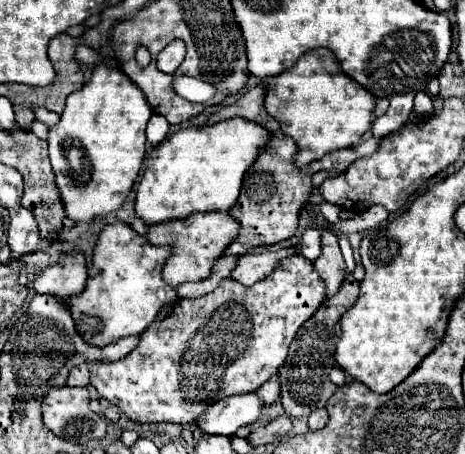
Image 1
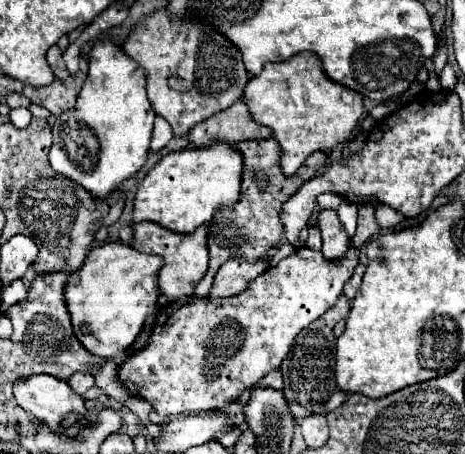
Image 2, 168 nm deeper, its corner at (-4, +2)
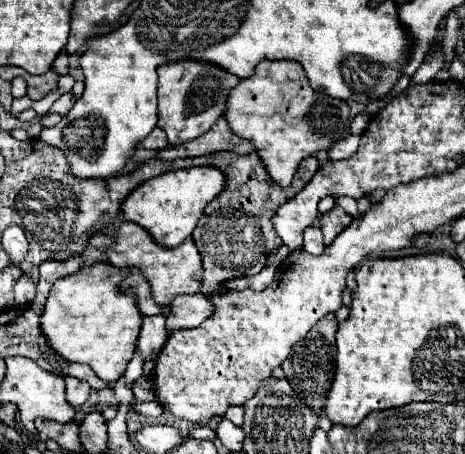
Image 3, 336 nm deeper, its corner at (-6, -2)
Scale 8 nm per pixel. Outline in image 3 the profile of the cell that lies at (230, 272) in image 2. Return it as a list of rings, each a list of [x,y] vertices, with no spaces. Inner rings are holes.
[[[179,295],[171,301],[167,315],[167,335],[181,329],[195,329],[211,315],[211,301],[205,295]]]

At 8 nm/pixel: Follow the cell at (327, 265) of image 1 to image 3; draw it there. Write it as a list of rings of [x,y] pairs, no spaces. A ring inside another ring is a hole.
[[[333,207],[333,209],[327,211],[325,215],[321,215],[319,227],[321,227],[323,235],[325,235],[325,245],[331,245],[333,239],[335,239],[345,227],[349,227],[351,221],[353,221],[353,217],[351,217],[349,213],[345,213],[343,209],[339,209],[339,207]]]

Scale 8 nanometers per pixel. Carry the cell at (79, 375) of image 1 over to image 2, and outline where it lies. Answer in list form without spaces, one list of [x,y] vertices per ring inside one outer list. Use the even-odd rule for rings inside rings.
[[[79,371],[75,373],[71,379],[69,379],[69,385],[73,387],[75,393],[83,395],[87,389],[91,389],[95,385],[95,377],[91,373],[85,373],[85,371]]]

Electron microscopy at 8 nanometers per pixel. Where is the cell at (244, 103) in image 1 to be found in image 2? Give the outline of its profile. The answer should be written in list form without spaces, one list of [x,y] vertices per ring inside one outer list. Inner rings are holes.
[[[235,101],[229,109],[223,109],[221,113],[201,121],[201,125],[195,125],[189,131],[189,141],[195,147],[209,145],[211,141],[229,141],[239,143],[247,139],[267,139],[271,137],[271,129],[257,125],[257,121],[251,117],[247,103]]]

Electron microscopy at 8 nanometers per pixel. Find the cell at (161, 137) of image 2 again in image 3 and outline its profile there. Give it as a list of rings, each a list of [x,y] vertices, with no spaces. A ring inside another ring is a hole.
[[[155,129],[155,131],[151,131],[151,135],[147,137],[147,139],[143,139],[141,141],[141,147],[145,147],[145,149],[153,149],[153,151],[159,151],[159,149],[165,149],[169,143],[167,143],[167,137],[165,137],[165,133],[163,133],[163,129]]]

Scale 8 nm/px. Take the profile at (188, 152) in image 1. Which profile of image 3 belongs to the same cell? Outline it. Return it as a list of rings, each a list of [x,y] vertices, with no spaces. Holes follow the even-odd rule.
[[[191,167],[163,173],[141,183],[123,201],[121,211],[125,221],[141,225],[161,247],[181,245],[195,229],[205,205],[223,191],[223,173],[211,167]]]

